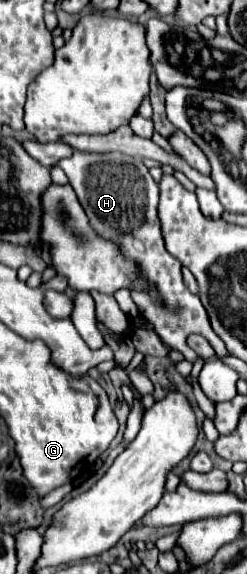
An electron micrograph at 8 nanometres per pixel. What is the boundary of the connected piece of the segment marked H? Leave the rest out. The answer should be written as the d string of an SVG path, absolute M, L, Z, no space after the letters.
M74 151L70 157L58 161L58 165L68 175L68 181L74 187L78 201L84 207L96 233L100 233L106 239L120 241L124 253L140 261L144 277L158 285L164 305L154 303L146 293L132 293L132 299L136 301L140 315L154 325L154 331L162 337L162 341L170 349L180 351L185 360L193 364L199 357L186 345L186 337L190 333L200 333L210 341L220 359L228 357L230 353L224 347L224 341L212 331L206 309L202 307L200 299L186 289L182 281L180 261L172 257L164 247L160 221L156 213L158 185L154 183L146 165L140 159L128 157L124 153L80 153L80 151Z

